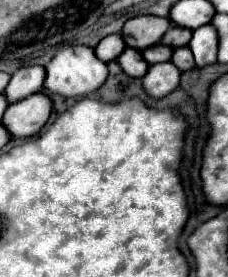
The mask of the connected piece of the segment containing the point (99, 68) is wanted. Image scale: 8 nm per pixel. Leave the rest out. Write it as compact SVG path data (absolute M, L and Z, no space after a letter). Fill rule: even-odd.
M85 44L65 46L45 66L45 88L65 98L85 96L107 80L107 64L97 58L95 50Z

